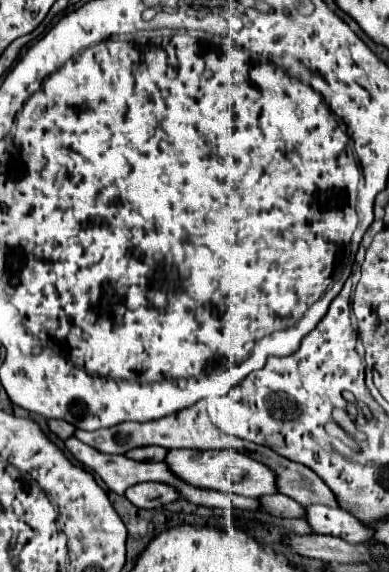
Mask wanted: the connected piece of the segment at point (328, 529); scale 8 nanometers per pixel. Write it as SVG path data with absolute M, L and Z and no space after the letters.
M309 506L307 520L311 528L319 534L339 536L349 544L369 542L373 540L373 528L359 522L355 516L341 508L327 508L327 506Z

